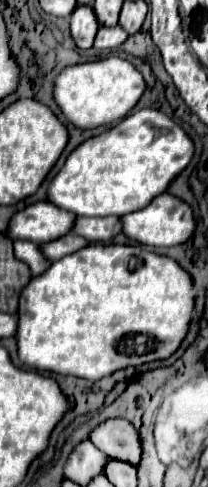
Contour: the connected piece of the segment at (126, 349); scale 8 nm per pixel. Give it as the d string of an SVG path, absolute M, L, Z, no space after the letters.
M92 243L50 263L42 275L32 277L20 291L16 327L18 359L30 365L30 369L98 381L118 369L170 357L188 331L192 309L192 279L176 261L140 245Z

